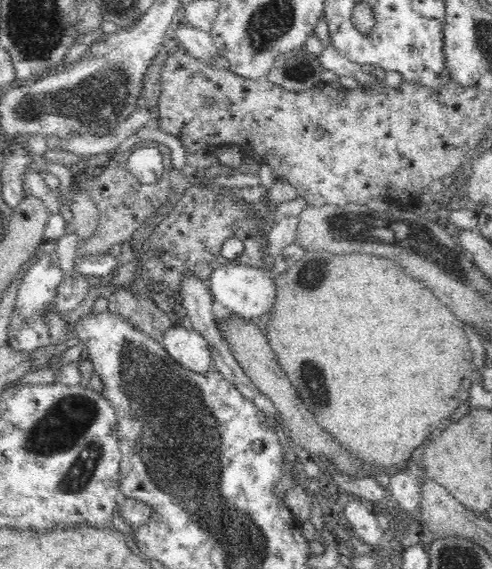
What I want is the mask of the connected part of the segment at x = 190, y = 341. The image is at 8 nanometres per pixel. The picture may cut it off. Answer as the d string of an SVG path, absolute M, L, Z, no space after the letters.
M173 326L160 340L164 350L184 369L206 375L213 369L208 342L191 326Z

